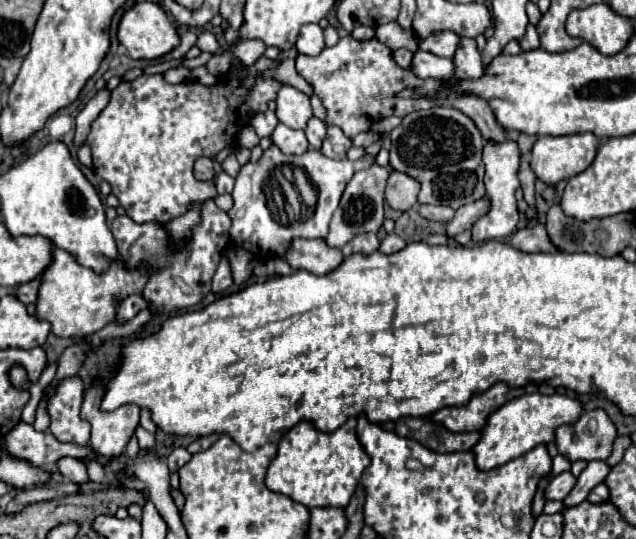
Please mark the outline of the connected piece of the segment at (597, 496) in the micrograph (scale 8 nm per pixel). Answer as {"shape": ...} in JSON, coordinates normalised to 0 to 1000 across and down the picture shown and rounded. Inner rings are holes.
{"shape":[[[939,898],[939,902],[929,909],[929,917],[926,917],[923,928],[932,931],[932,935],[954,931],[954,928],[958,928],[958,902],[954,902],[954,898]]]}

